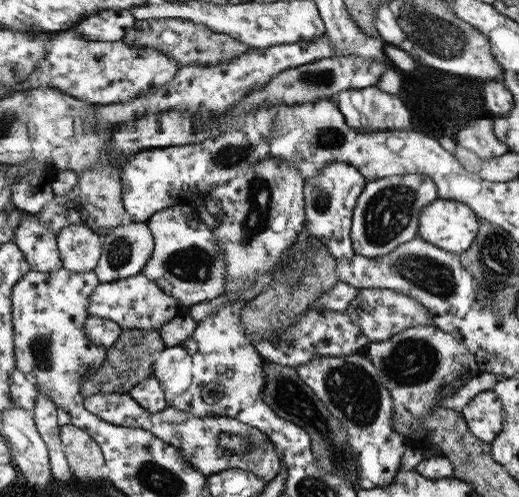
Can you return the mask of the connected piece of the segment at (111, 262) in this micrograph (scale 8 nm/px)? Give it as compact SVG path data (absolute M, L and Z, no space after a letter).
M133 222L130 225L118 225L104 234L99 234L103 241L103 255L100 256L99 264L94 272L99 276L99 283L110 283L123 280L141 273L151 259L155 249L154 235L146 222Z

